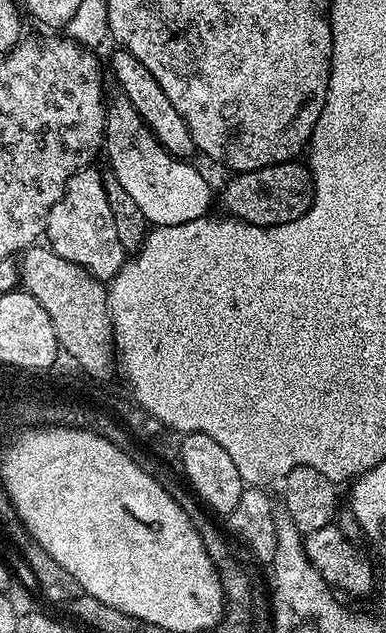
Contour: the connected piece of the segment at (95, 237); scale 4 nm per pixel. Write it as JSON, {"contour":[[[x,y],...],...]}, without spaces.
{"contour":[[[94,166],[83,168],[66,183],[60,202],[56,202],[56,206],[52,206],[48,214],[44,236],[45,239],[50,239],[47,240],[48,247],[60,254],[60,258],[68,258],[68,262],[80,266],[85,272],[103,282],[113,280],[128,259],[128,253],[120,246],[120,238],[116,238],[116,222],[112,222],[112,210],[108,207],[108,194],[106,187],[102,185],[102,175]]]}

